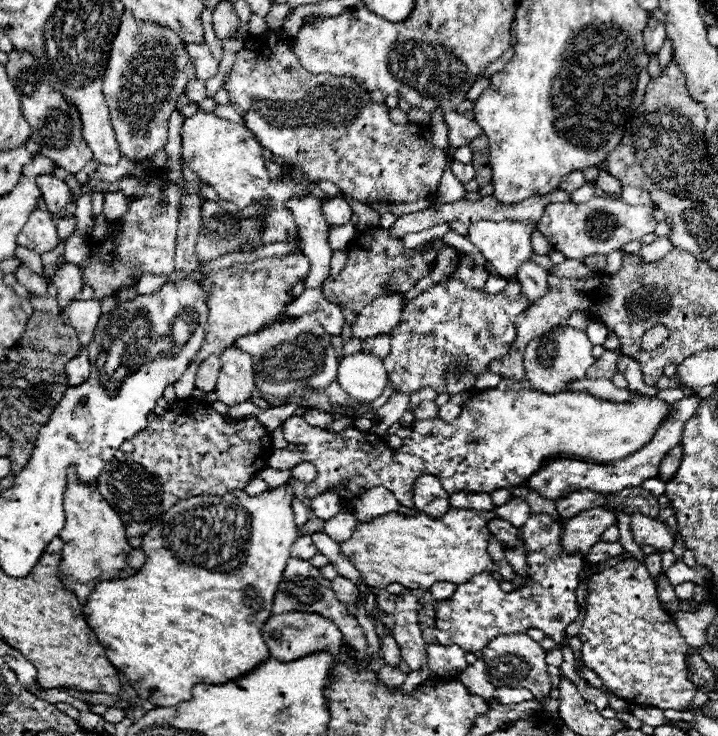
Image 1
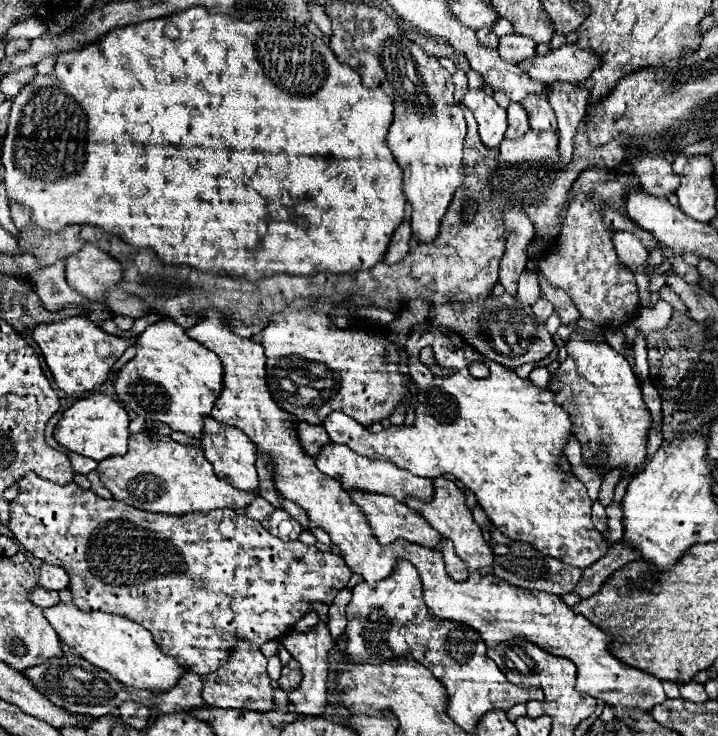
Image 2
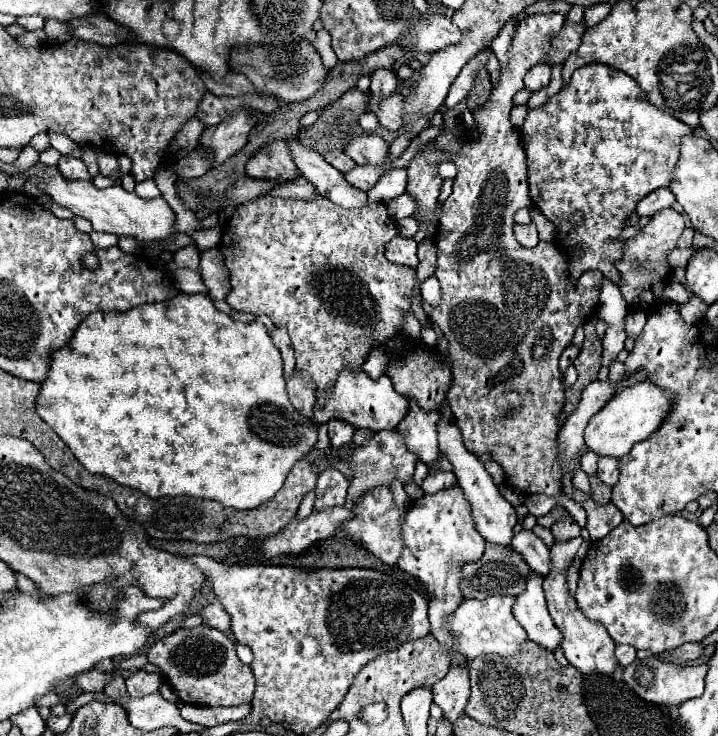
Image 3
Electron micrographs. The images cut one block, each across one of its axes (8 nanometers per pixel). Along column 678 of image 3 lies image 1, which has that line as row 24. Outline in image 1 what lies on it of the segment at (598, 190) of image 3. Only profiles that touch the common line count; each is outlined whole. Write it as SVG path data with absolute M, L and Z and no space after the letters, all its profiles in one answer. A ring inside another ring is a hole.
M128 10L122 14L118 30L116 40L112 42L108 68L104 70L102 90L122 156L142 164L164 148L168 120L176 110L178 96L196 76L192 62L188 60L186 46L176 32L156 24L136 22Z

